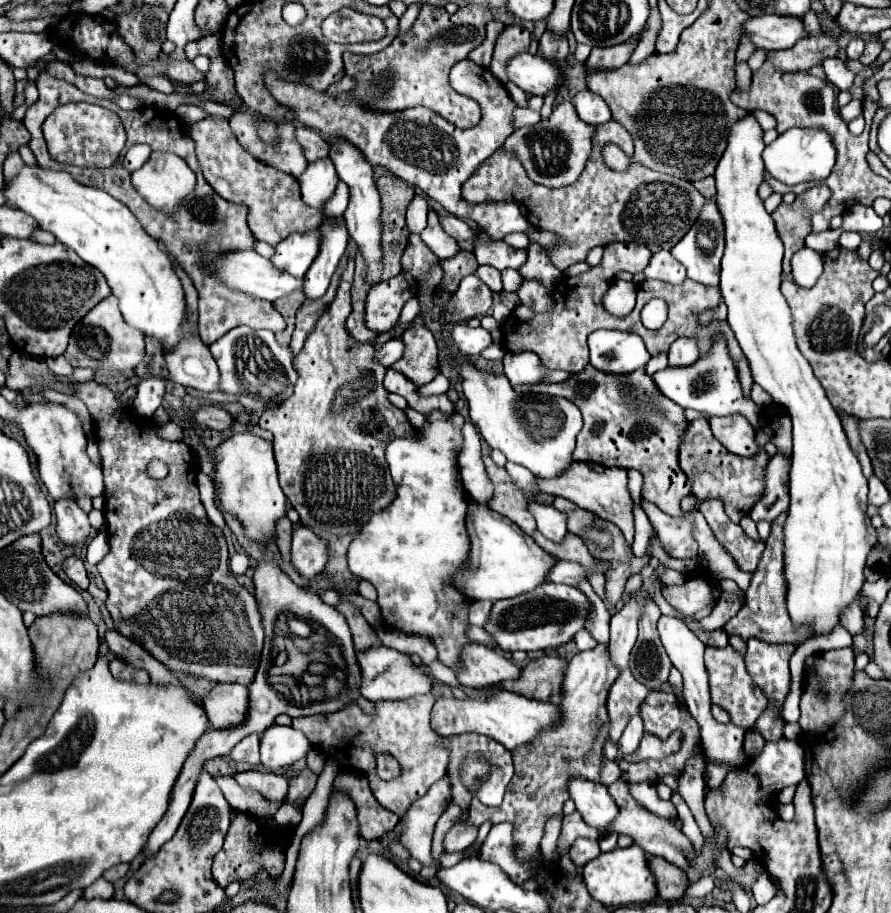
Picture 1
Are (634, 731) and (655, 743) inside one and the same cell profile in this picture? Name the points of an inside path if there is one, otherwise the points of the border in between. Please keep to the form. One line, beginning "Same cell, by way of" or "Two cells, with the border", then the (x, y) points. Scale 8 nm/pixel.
Two cells, with the border (621, 758), (625, 757), (626, 755), (634, 754), (637, 751), (637, 748), (639, 748), (641, 740), (643, 739), (643, 736), (646, 733)

